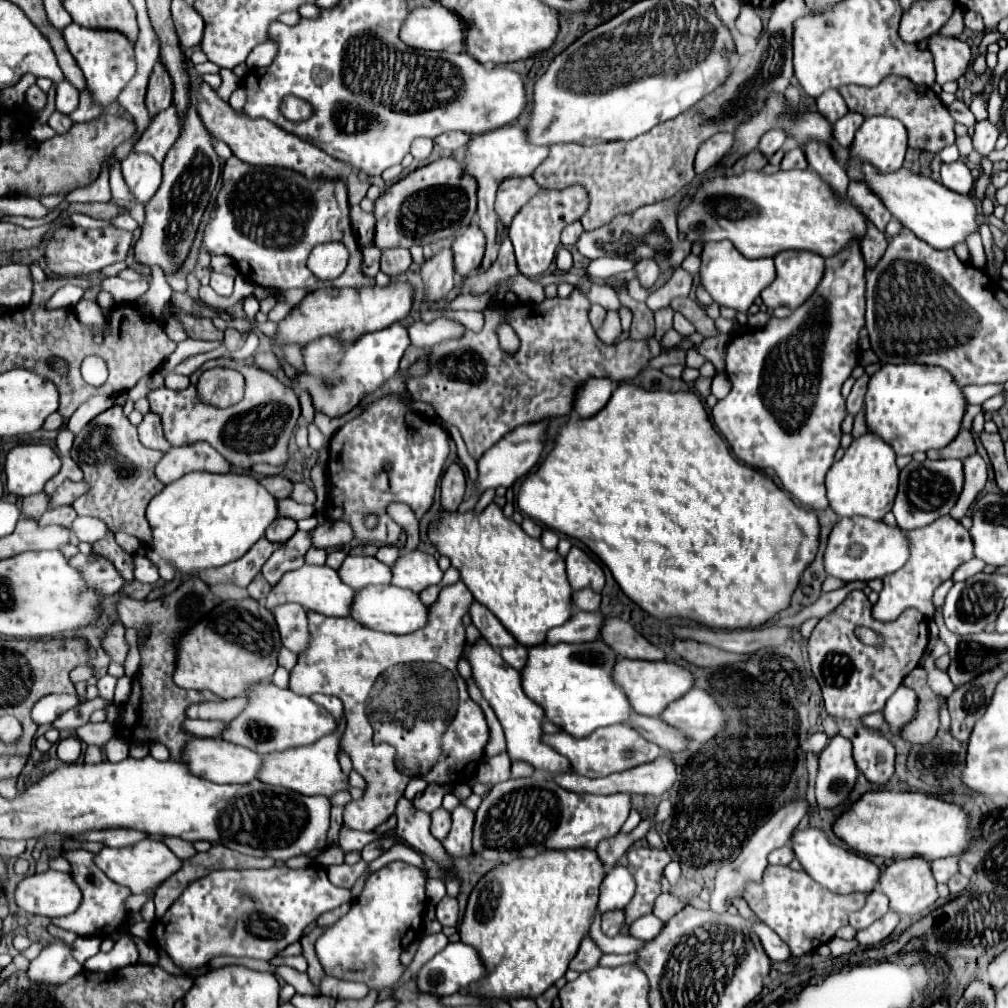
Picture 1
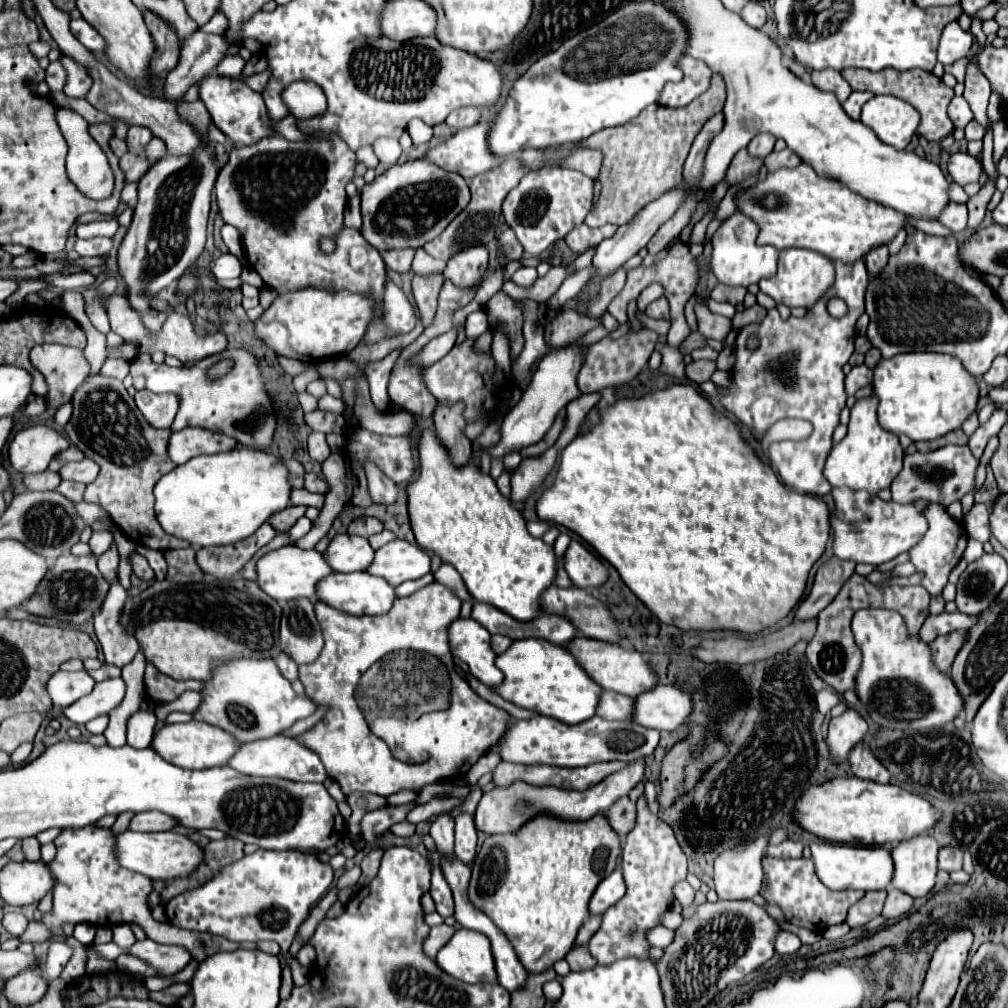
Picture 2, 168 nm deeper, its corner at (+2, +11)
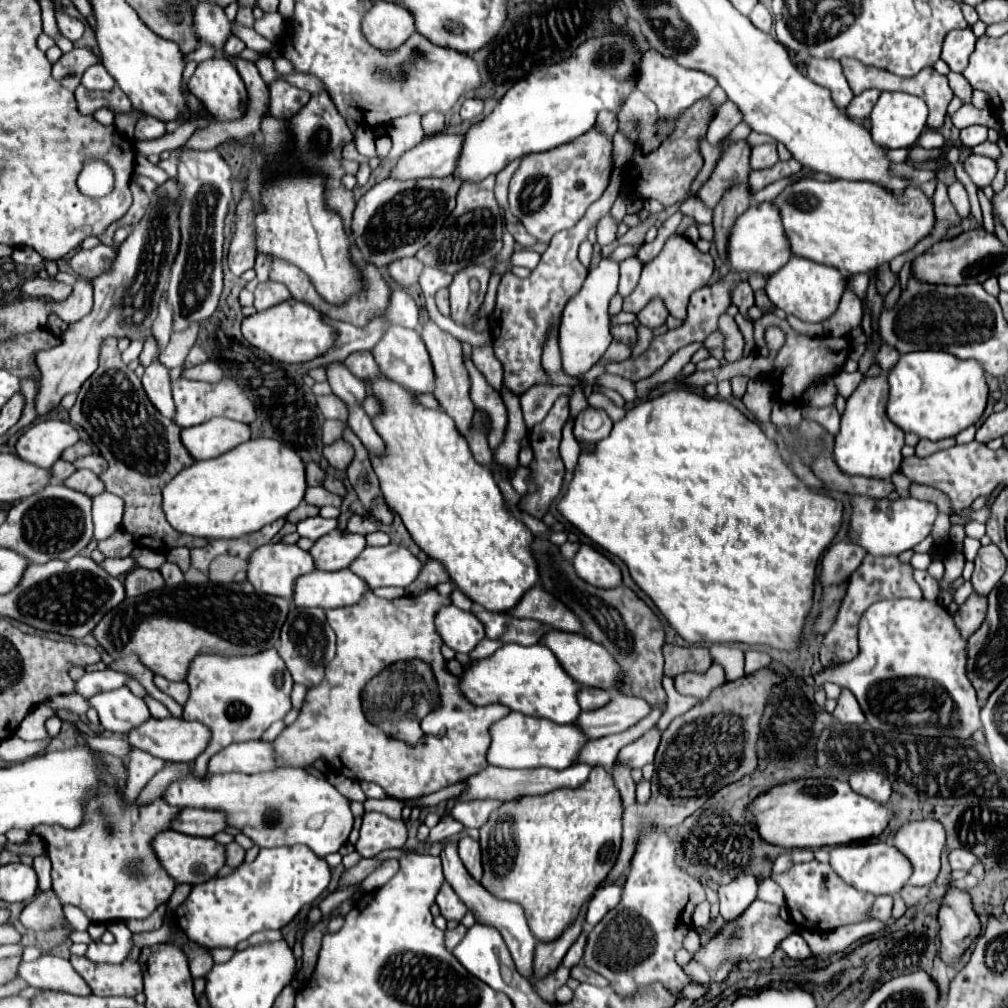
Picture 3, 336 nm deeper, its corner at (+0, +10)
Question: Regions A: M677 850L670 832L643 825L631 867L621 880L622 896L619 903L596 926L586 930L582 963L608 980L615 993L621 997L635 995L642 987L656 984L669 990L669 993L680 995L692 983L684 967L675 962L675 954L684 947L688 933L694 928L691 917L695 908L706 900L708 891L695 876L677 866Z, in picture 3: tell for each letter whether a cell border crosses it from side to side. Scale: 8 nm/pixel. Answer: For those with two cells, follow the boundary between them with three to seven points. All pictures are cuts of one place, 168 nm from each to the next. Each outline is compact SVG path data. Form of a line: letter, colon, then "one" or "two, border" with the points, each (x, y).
A: one

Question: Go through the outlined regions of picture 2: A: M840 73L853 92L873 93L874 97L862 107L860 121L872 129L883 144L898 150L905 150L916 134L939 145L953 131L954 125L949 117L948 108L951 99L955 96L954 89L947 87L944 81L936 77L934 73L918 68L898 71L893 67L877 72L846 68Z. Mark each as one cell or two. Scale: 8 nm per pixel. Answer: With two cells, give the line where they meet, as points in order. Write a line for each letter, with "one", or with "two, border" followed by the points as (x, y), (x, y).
A: two, border (873, 95), (891, 94), (910, 104), (919, 116), (916, 133)

